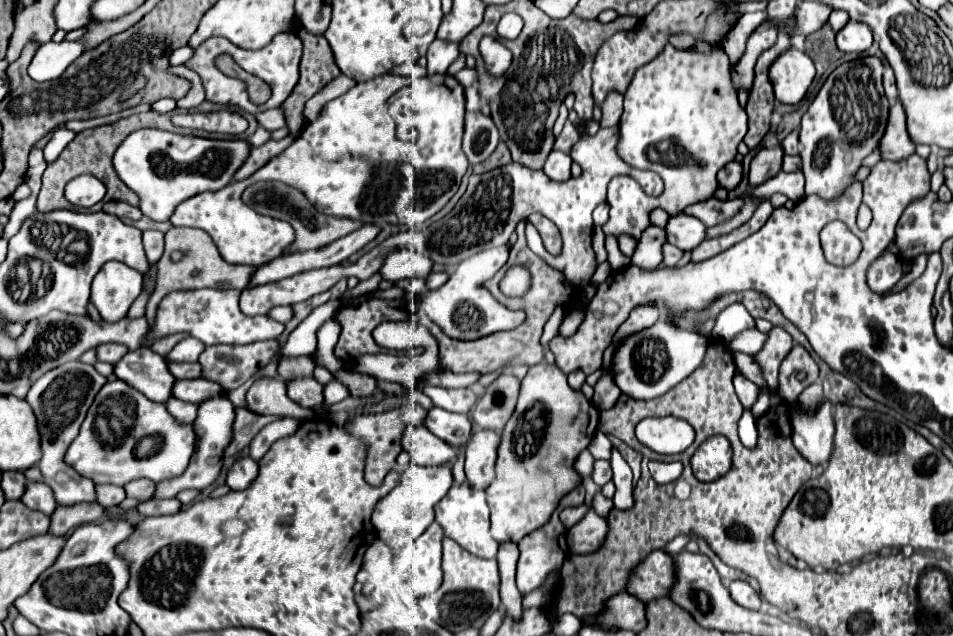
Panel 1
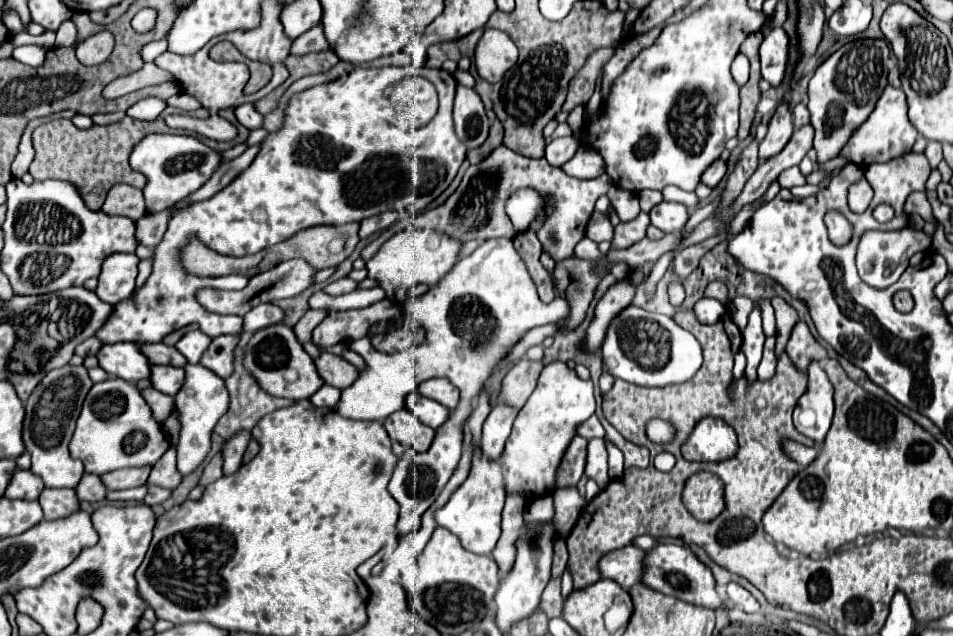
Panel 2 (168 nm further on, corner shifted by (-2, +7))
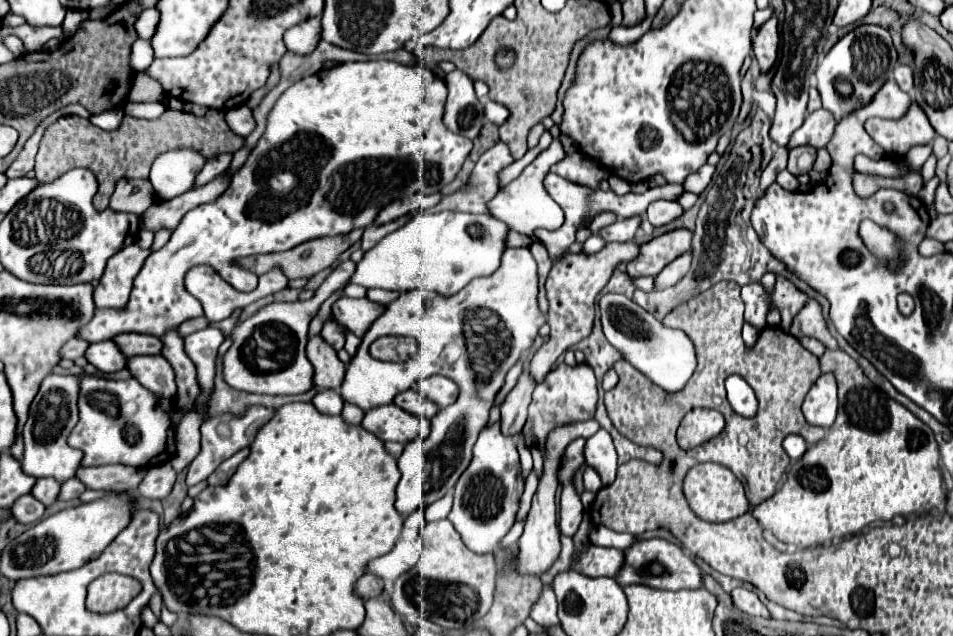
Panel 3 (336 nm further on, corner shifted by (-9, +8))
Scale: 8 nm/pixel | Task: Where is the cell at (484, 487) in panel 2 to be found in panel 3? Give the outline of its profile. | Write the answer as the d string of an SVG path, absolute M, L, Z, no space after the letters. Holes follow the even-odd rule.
M499 422L485 426L479 434L479 440L473 446L473 460L469 468L461 474L455 484L453 508L449 512L449 520L455 530L461 534L465 546L477 554L493 552L499 540L511 530L515 524L515 516L519 510L519 498L523 494L523 478L519 484L519 454L515 436L501 434Z

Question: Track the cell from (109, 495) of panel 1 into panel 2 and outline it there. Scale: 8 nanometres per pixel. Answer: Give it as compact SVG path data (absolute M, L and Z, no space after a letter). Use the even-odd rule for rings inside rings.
M86 473L82 477L82 481L78 483L76 487L76 493L82 501L90 501L90 503L102 503L106 501L106 485L102 485L102 477L100 475L92 475L92 473Z

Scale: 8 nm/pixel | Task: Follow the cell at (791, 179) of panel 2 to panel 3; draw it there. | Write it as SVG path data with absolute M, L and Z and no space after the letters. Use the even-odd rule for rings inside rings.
M797 146L797 148L791 148L789 150L789 164L787 164L787 170L791 174L807 174L815 162L815 156L817 156L817 148L813 146Z

